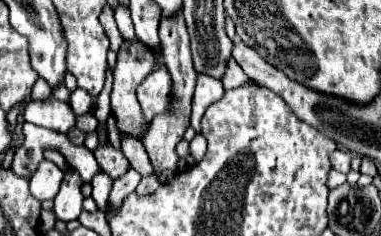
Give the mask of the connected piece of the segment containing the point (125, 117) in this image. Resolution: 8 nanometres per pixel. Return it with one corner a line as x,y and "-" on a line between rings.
126,41
122,43
120,51
118,51
118,61
116,61
116,67
114,67
114,87
112,87
112,113
116,115
118,119
118,131
120,133
130,133
138,139
142,139
142,131
146,125
144,121
144,115
140,111
140,105
136,101
136,85
148,75
152,73
152,69
156,67
156,61
162,59
162,47
158,49
158,53
152,53
152,49
148,49
148,45
144,45
142,41

